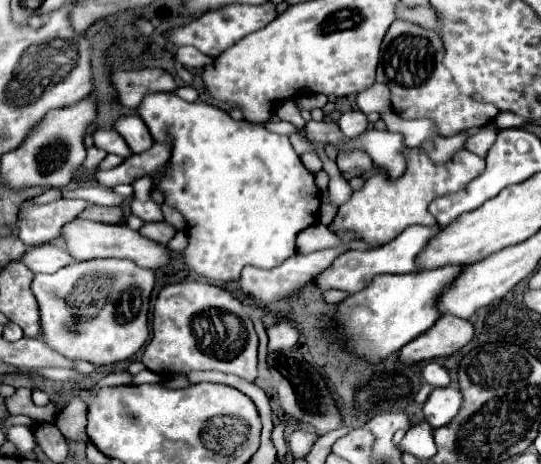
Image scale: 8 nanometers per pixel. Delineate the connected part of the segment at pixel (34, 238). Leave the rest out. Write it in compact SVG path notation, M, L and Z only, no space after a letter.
M59 198L49 204L29 204L23 202L19 208L19 240L25 246L43 246L51 244L61 230L61 224L77 218L91 202L87 200L67 200Z

